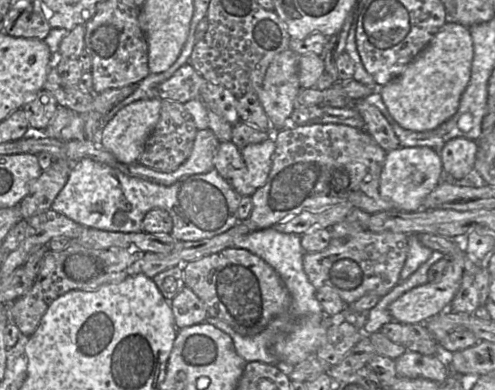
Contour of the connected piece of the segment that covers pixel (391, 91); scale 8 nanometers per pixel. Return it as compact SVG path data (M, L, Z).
M448 21L398 77L379 88L392 117L404 129L416 132L433 130L449 120L457 112L469 82L472 59L469 27Z

